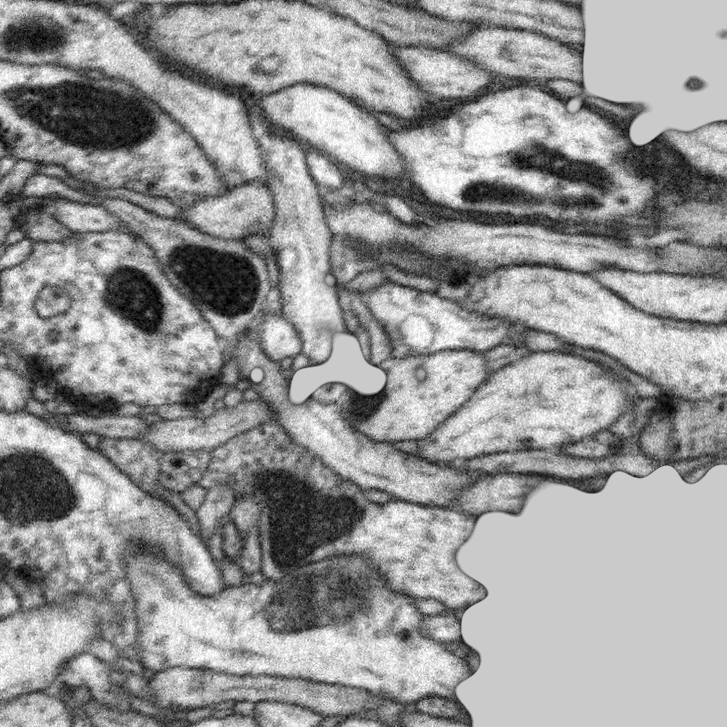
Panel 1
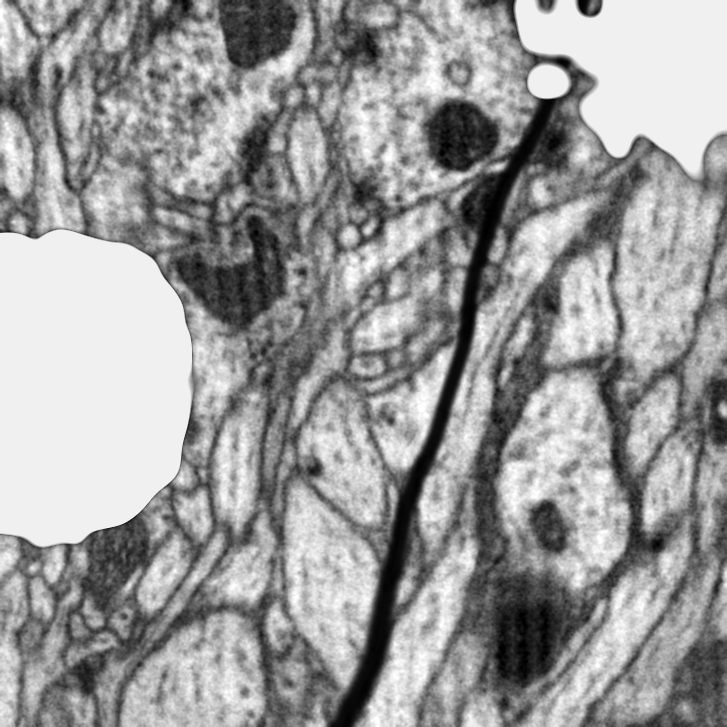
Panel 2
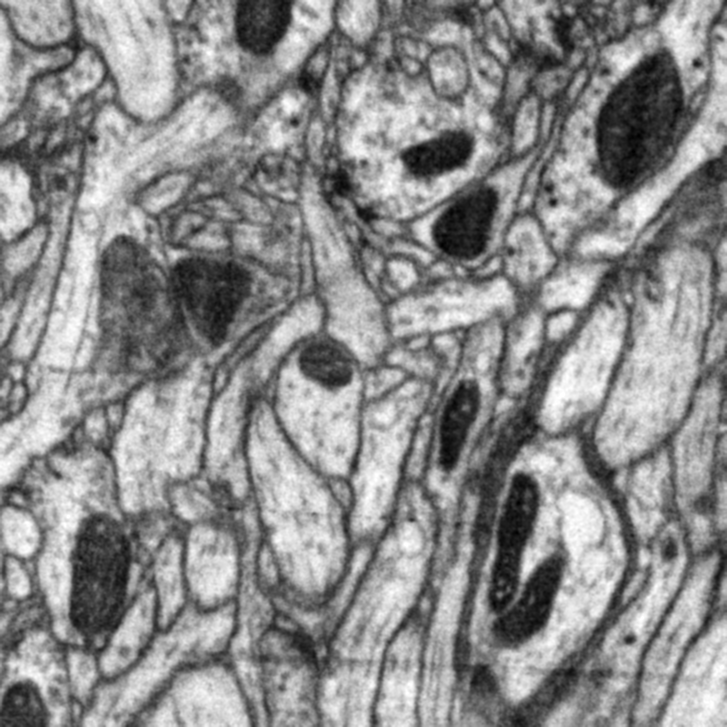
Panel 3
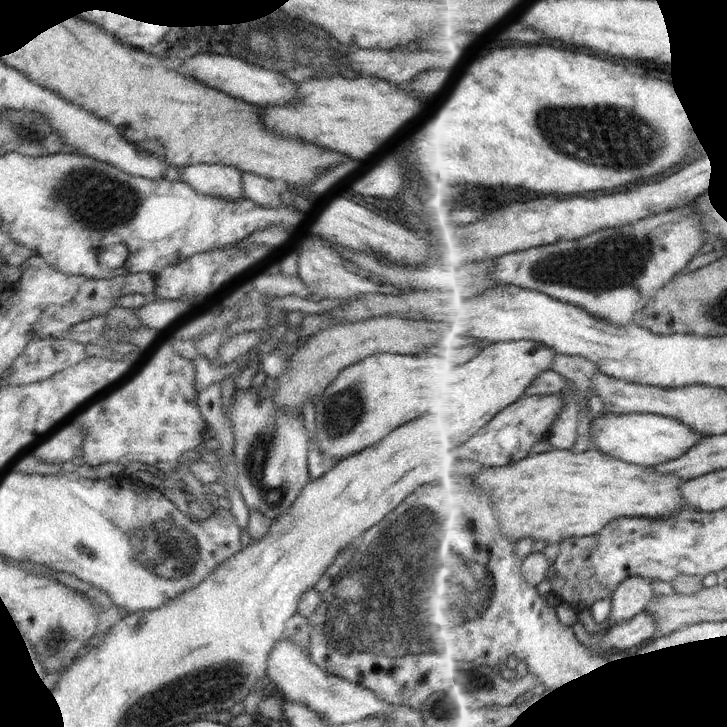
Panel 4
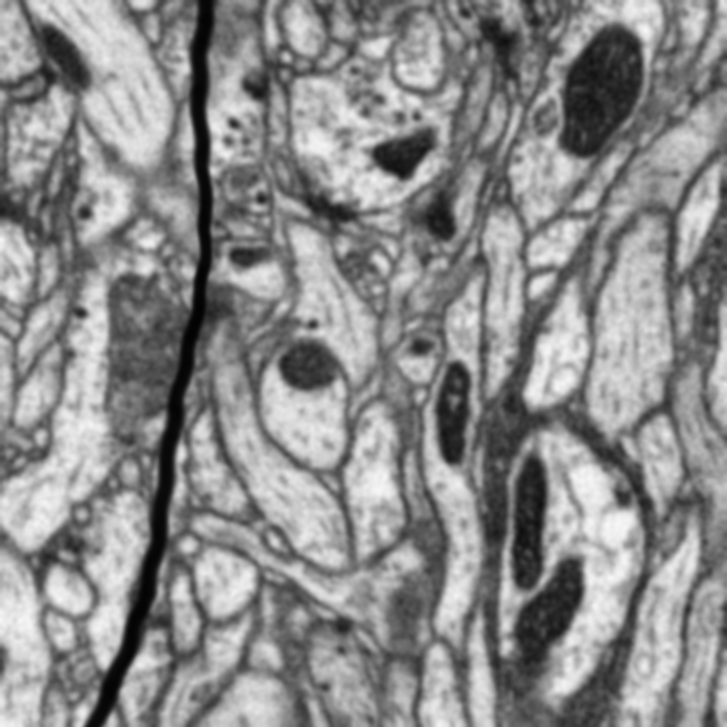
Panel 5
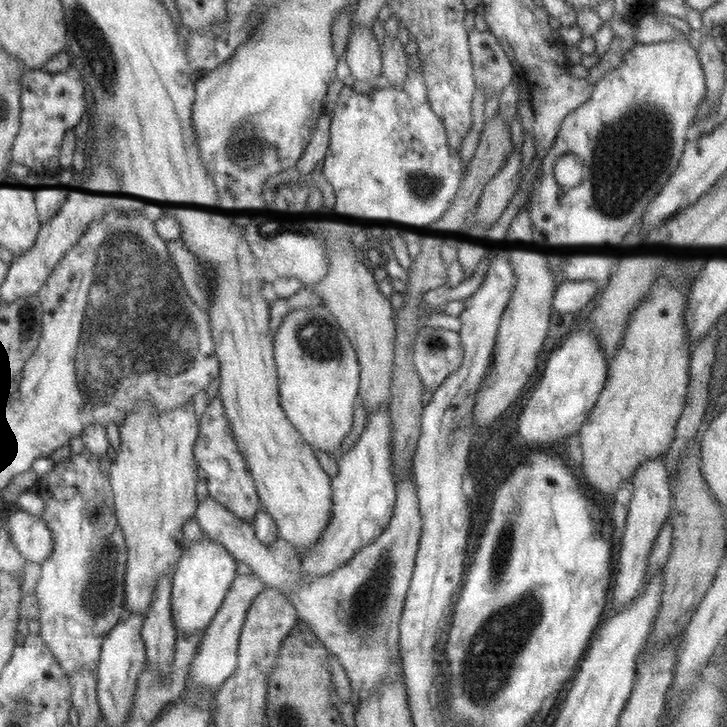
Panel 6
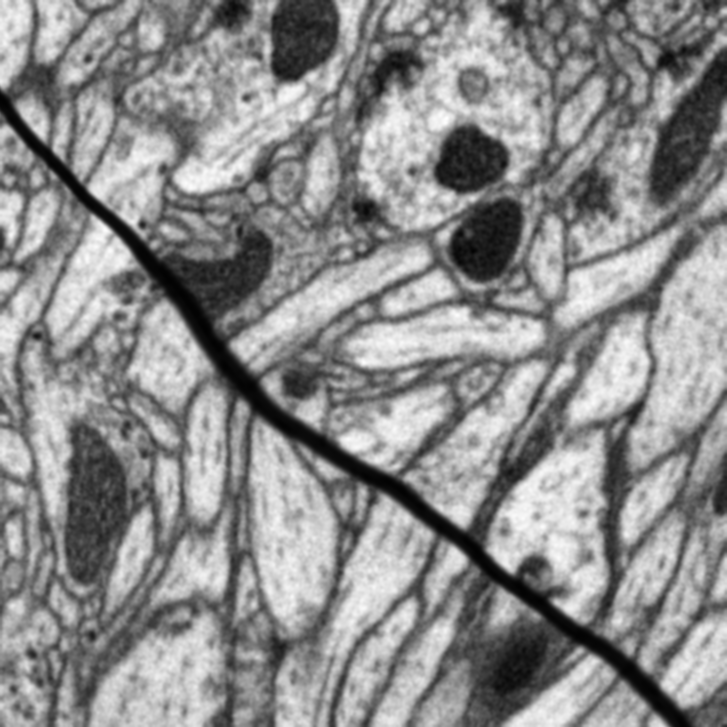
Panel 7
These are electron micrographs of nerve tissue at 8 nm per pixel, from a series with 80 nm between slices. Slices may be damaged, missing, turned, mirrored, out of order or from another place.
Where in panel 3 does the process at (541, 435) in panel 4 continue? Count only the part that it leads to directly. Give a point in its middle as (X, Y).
(224, 464)

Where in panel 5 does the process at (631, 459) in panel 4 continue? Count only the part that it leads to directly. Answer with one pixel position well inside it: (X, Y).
(225, 577)

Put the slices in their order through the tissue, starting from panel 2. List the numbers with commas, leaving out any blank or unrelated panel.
2, 7, 1, 3, 5, 6, 4

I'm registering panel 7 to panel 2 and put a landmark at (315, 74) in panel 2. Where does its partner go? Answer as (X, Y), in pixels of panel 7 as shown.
(348, 85)

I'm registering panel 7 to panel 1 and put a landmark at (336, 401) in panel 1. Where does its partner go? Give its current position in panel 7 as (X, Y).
(310, 346)

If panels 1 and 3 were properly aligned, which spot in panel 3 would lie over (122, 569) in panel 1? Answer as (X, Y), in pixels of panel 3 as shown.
(186, 106)

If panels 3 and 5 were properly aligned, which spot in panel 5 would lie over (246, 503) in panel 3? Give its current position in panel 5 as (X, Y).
(245, 509)

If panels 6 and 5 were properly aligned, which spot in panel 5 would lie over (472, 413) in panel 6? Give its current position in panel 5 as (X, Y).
(467, 409)

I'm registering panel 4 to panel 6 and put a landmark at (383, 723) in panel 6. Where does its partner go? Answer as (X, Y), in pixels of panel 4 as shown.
(703, 217)

